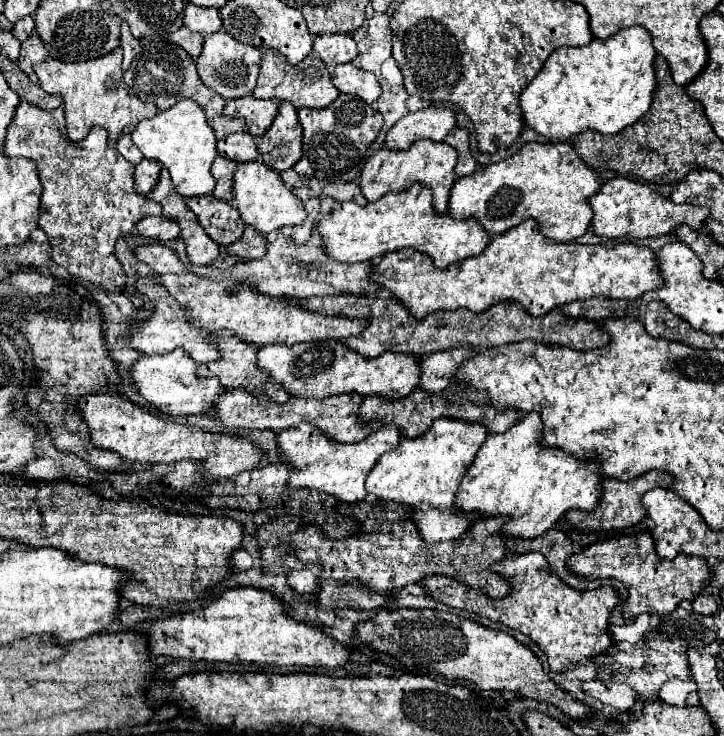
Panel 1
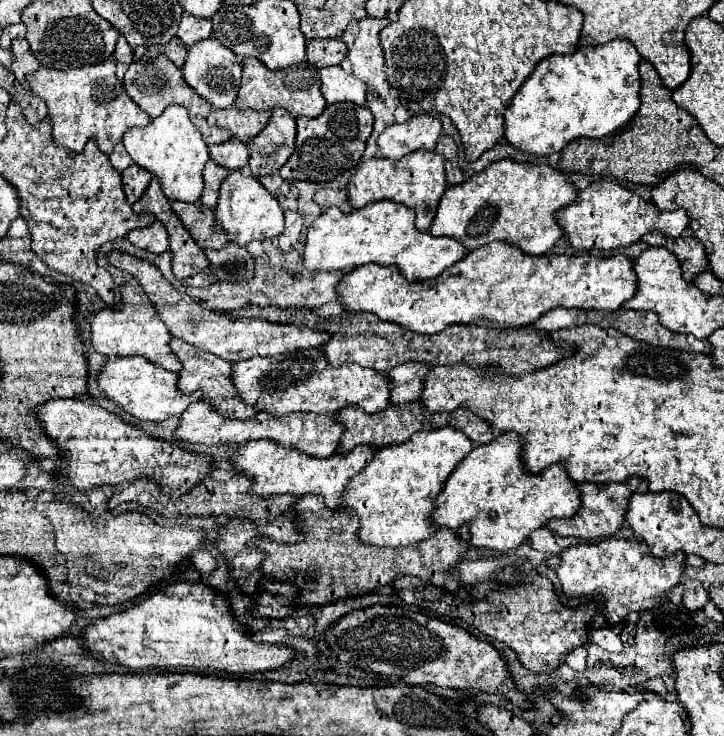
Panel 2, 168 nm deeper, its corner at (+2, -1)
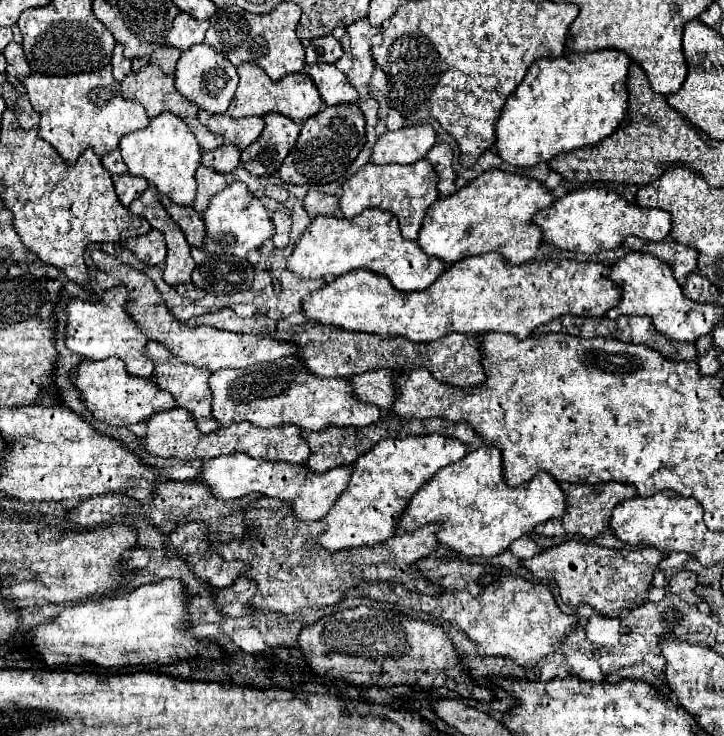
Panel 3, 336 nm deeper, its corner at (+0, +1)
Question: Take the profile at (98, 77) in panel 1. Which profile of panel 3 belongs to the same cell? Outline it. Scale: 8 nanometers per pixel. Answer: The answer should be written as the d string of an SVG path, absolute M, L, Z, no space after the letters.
M111 67L99 71L77 73L77 75L41 75L31 73L23 87L33 109L41 115L39 137L61 155L65 163L75 163L77 157L87 149L95 149L99 157L115 151L121 137L149 125L149 117L141 103L127 101L121 95L119 83L111 75Z

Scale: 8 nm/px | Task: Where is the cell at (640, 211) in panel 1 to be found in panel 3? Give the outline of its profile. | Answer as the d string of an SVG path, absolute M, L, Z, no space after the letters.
M597 187L579 189L563 195L551 207L541 209L535 219L531 219L531 223L541 229L543 241L551 247L585 255L617 249L621 241L629 235L647 241L663 241L671 231L671 215L667 215L665 211L631 205L617 193Z

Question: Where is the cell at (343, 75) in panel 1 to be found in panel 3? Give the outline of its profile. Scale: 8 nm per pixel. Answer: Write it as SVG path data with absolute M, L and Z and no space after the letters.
M329 63L307 65L305 73L311 77L325 105L357 103L357 91L351 87L347 77L335 65Z

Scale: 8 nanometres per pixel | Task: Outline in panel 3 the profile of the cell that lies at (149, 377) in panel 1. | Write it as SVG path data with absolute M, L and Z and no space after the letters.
M101 359L101 361L81 361L71 369L69 379L73 387L79 391L81 401L91 411L91 415L99 421L107 421L111 425L129 425L141 423L147 415L155 415L159 411L175 407L175 399L167 395L167 391L159 391L151 379L135 379L123 371L123 363L119 359Z

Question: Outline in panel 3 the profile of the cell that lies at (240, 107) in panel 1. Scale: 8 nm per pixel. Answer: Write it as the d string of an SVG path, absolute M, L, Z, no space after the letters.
M199 111L199 121L213 133L221 135L227 143L233 143L239 149L249 147L263 131L261 117L243 117L231 119L229 115L211 115L207 111Z

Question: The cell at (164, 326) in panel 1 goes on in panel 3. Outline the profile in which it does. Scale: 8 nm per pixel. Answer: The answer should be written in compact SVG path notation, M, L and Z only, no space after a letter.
M117 285L103 293L101 301L89 303L81 299L71 299L67 303L67 325L65 325L65 345L71 353L83 357L83 359L107 359L117 357L125 363L127 375L133 377L149 377L151 375L151 363L143 359L143 351L147 345L147 339L143 339L143 333L135 327L135 321L129 319L125 311L127 303L127 289L123 285Z

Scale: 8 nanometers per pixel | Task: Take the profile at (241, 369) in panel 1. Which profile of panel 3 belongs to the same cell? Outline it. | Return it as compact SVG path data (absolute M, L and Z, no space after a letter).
M147 343L145 345L145 355L147 359L153 363L153 383L163 389L163 391L169 391L177 403L177 407L181 409L187 409L193 419L197 421L197 429L201 433L213 433L215 429L219 429L217 423L213 423L211 419L211 393L209 393L209 387L207 387L207 379L209 379L209 371L199 371L195 367L187 367L183 363L179 363L179 359L175 359L175 355L171 355L165 347L159 347L157 343Z

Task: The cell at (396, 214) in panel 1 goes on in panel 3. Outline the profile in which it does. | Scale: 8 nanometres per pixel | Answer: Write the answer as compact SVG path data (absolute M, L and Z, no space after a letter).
M365 209L353 219L315 217L289 255L287 269L305 279L333 279L353 269L367 269L387 277L395 289L411 293L429 287L445 271L445 263L425 255L417 241L403 239L389 211Z

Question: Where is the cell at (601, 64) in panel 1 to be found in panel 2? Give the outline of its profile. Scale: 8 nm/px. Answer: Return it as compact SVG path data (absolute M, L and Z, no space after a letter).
M613 39L605 45L597 47L579 47L571 55L551 55L539 61L533 75L521 85L515 93L511 105L505 111L505 137L509 143L519 147L521 151L535 155L553 155L561 151L569 141L579 137L595 137L601 139L621 125L625 125L633 113L639 109L639 91L641 91L641 75L639 75L639 51L629 45L625 39Z

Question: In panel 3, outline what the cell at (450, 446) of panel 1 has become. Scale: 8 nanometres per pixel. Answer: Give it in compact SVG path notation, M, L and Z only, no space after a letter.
M441 435L405 437L379 441L371 451L363 453L355 463L345 491L323 517L325 529L319 535L319 545L329 551L351 549L361 545L383 543L395 535L397 517L415 495L441 467L465 457L465 445L457 439L443 439Z

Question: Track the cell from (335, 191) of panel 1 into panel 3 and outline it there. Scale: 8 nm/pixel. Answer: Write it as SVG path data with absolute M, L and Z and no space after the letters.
M309 191L303 199L303 209L311 215L331 215L331 217L343 217L341 209L339 209L339 199L333 195L325 195L319 191Z

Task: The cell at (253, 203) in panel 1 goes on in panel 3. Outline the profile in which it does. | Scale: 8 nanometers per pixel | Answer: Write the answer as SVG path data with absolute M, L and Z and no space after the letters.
M231 183L223 191L211 197L209 207L203 211L205 237L201 249L215 255L235 255L245 259L251 249L261 247L275 233L271 227L271 217L261 201L247 191L245 183Z

